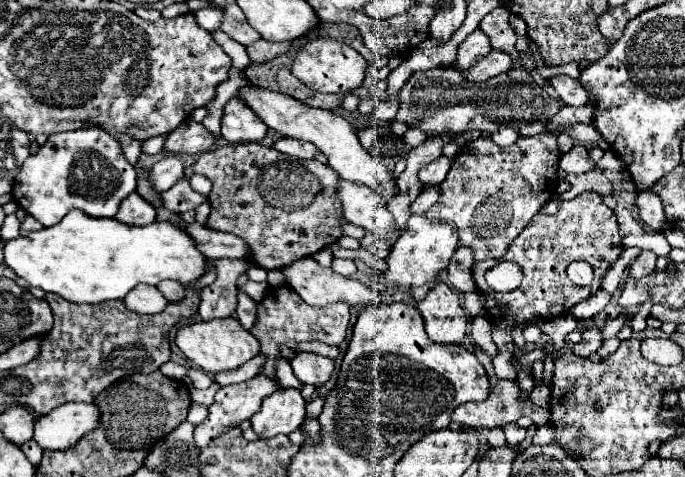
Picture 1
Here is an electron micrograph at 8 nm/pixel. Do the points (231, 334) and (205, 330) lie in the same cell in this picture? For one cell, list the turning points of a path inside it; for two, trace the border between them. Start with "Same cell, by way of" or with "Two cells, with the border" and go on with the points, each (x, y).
Same cell, by way of (218, 335)

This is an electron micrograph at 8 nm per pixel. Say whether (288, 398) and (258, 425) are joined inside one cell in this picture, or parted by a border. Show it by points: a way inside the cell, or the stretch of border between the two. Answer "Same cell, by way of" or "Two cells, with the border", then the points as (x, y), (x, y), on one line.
Same cell, by way of (283, 409)

